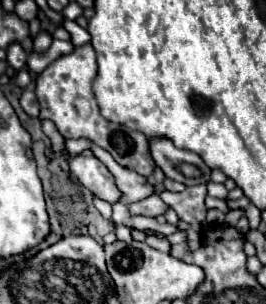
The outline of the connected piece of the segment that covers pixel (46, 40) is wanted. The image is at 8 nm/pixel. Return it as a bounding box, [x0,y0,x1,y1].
[35,30,53,52]

